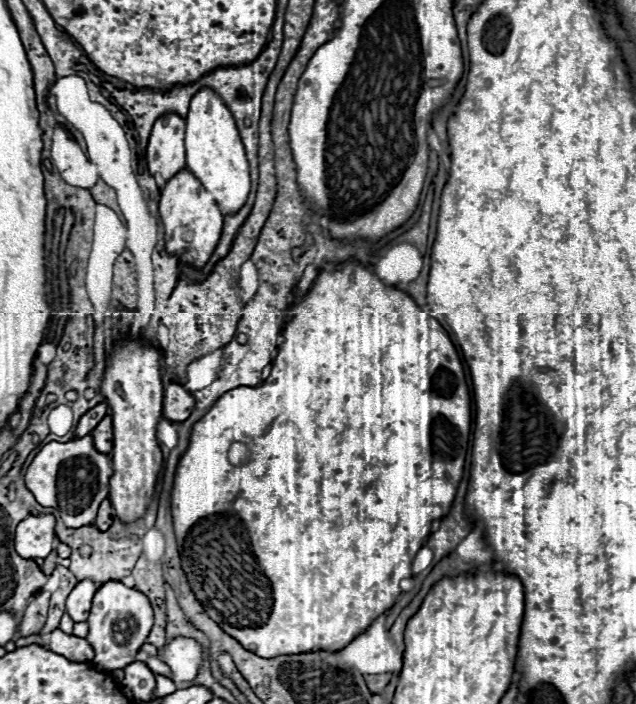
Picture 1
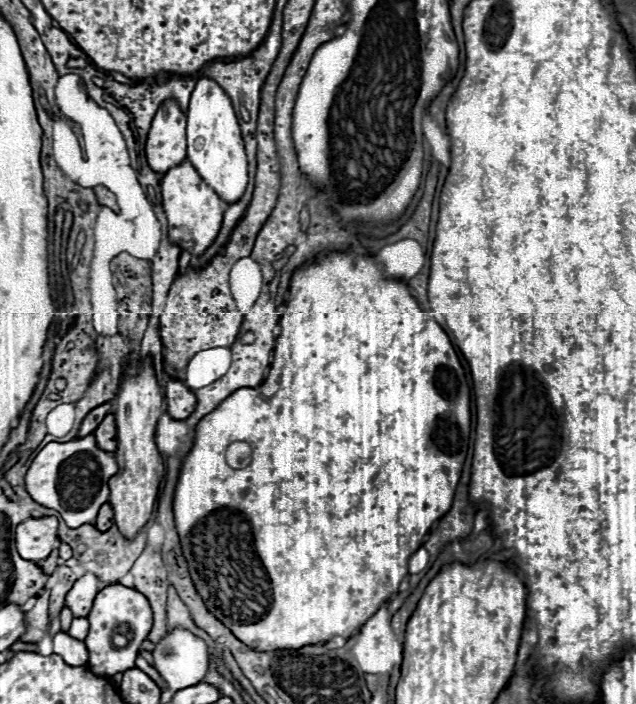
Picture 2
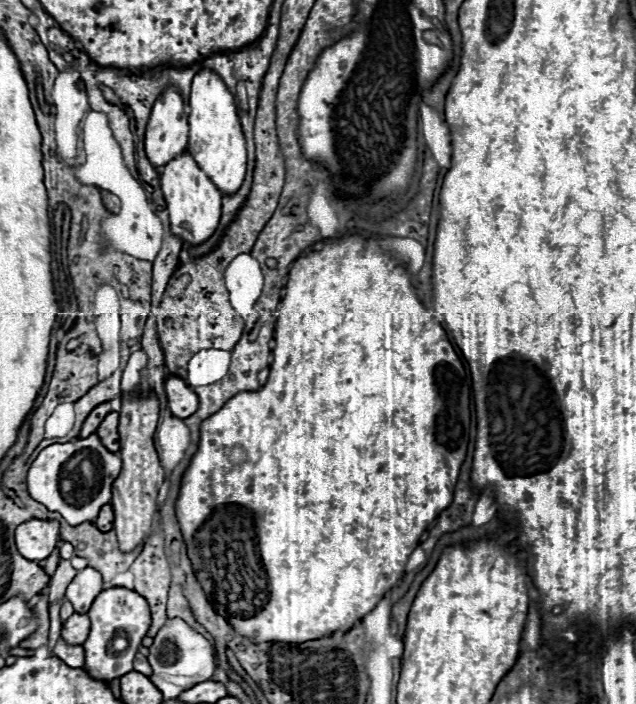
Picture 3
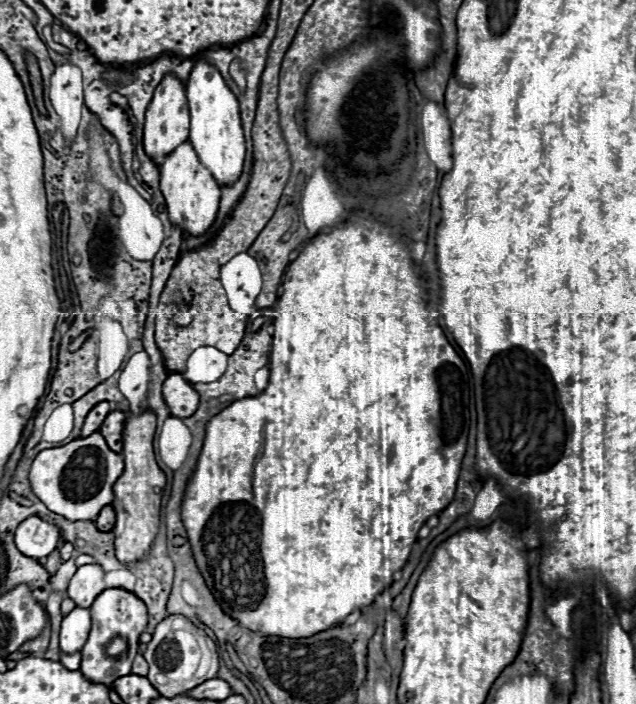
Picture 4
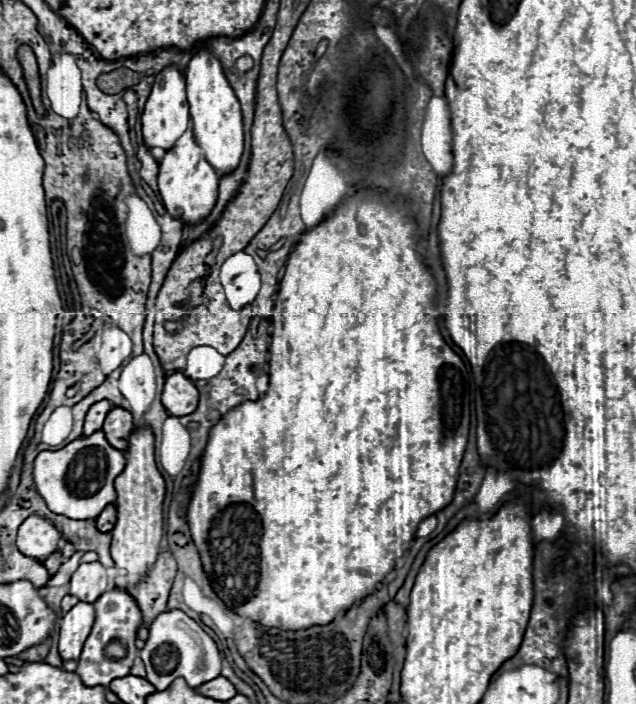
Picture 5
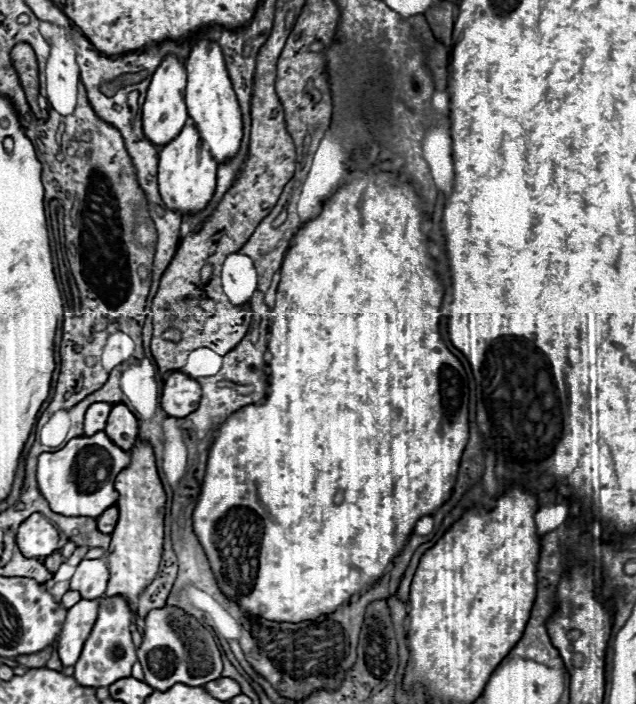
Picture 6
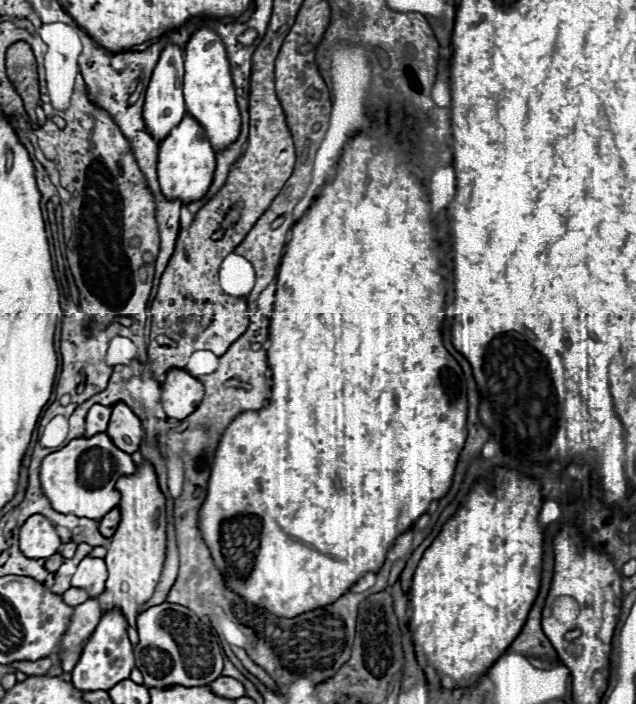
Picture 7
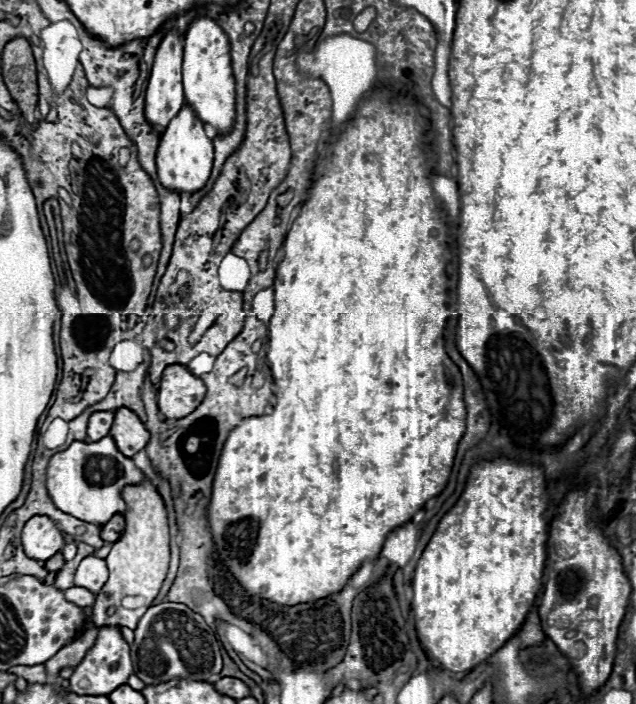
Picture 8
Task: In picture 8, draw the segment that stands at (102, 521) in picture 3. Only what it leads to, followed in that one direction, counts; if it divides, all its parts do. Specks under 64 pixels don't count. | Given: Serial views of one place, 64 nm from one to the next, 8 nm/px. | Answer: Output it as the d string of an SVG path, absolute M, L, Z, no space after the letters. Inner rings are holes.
M114 516L110 522L106 522L102 526L102 540L104 542L116 542L116 540L120 540L120 536L124 534L124 528L126 528L124 516Z

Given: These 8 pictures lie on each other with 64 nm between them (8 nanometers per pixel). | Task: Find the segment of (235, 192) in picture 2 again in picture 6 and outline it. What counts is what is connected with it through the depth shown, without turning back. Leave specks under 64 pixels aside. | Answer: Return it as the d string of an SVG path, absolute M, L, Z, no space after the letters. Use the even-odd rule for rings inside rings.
M200 38L190 50L190 56L186 60L186 72L188 72L188 84L186 84L188 116L194 120L194 126L198 128L204 144L210 148L214 160L226 162L240 148L242 114L232 82L228 78L222 48L208 38Z

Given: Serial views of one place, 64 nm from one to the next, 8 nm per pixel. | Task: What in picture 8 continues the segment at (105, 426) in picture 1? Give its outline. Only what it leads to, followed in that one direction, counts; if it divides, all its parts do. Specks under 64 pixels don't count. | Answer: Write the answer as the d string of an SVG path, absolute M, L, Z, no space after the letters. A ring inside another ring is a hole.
M118 408L110 436L114 438L118 450L128 458L132 458L140 450L144 450L150 440L150 434L144 428L144 424L128 408Z

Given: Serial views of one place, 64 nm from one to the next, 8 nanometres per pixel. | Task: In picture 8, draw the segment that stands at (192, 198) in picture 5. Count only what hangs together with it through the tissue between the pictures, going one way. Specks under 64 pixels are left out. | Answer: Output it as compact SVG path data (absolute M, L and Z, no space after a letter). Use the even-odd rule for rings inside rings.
M184 104L176 118L166 126L166 130L160 136L158 144L158 154L156 154L156 164L158 164L158 176L166 188L176 190L176 192L194 192L200 190L212 170L212 160L214 160L214 146L212 138L206 136L204 122L198 120L196 112L192 106Z

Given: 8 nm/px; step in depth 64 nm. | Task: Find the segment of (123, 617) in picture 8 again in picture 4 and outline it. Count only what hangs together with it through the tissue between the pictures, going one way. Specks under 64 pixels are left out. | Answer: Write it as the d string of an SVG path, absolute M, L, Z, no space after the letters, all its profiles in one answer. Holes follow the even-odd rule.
M126 412L128 420L124 424L124 472L114 484L114 510L116 510L116 524L114 524L114 554L116 558L132 568L140 560L144 560L156 540L158 528L160 528L160 502L162 502L162 490L166 484L164 472L158 468L154 458L154 430L156 430L156 416L152 412L142 412L140 416L134 416L132 412Z

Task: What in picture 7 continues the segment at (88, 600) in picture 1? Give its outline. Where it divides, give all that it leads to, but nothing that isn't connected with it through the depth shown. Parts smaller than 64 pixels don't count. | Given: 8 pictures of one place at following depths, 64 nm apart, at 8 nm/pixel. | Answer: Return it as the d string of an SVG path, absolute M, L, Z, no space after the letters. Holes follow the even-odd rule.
M86 556L80 564L76 574L72 576L74 588L84 588L92 598L100 596L104 592L104 582L108 578L106 564L102 558L90 558Z

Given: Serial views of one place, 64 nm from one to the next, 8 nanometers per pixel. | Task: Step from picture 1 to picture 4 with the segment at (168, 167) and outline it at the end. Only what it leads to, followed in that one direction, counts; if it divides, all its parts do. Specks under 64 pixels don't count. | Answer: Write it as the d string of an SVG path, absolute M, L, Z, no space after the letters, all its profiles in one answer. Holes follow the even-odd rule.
M166 74L162 78L162 82L156 86L152 102L146 108L146 122L144 122L144 150L148 156L168 156L174 148L178 148L178 144L182 144L182 140L188 138L188 108L186 108L186 92L184 92L184 84L174 76L174 74Z

